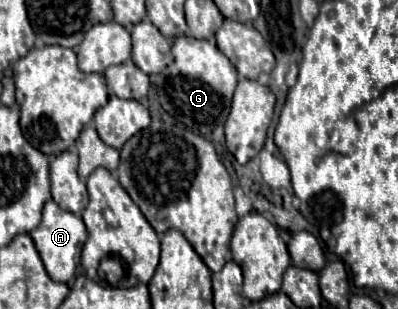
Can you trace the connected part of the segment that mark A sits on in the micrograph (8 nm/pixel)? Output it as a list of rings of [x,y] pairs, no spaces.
[[[47,201],[47,205],[43,207],[43,219],[41,219],[39,227],[35,231],[31,231],[31,239],[39,251],[39,257],[45,265],[47,275],[53,281],[67,283],[75,275],[75,269],[81,261],[81,249],[83,249],[83,243],[87,241],[87,229],[79,215],[59,209],[59,205],[55,205],[55,201]]]

